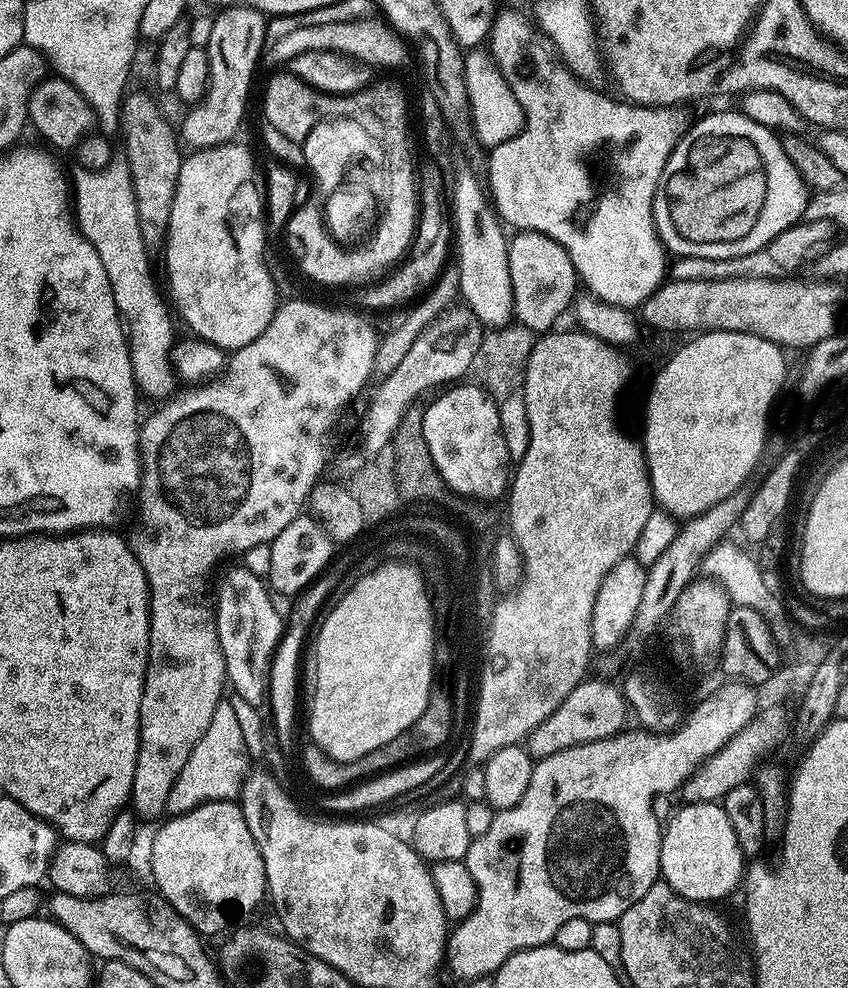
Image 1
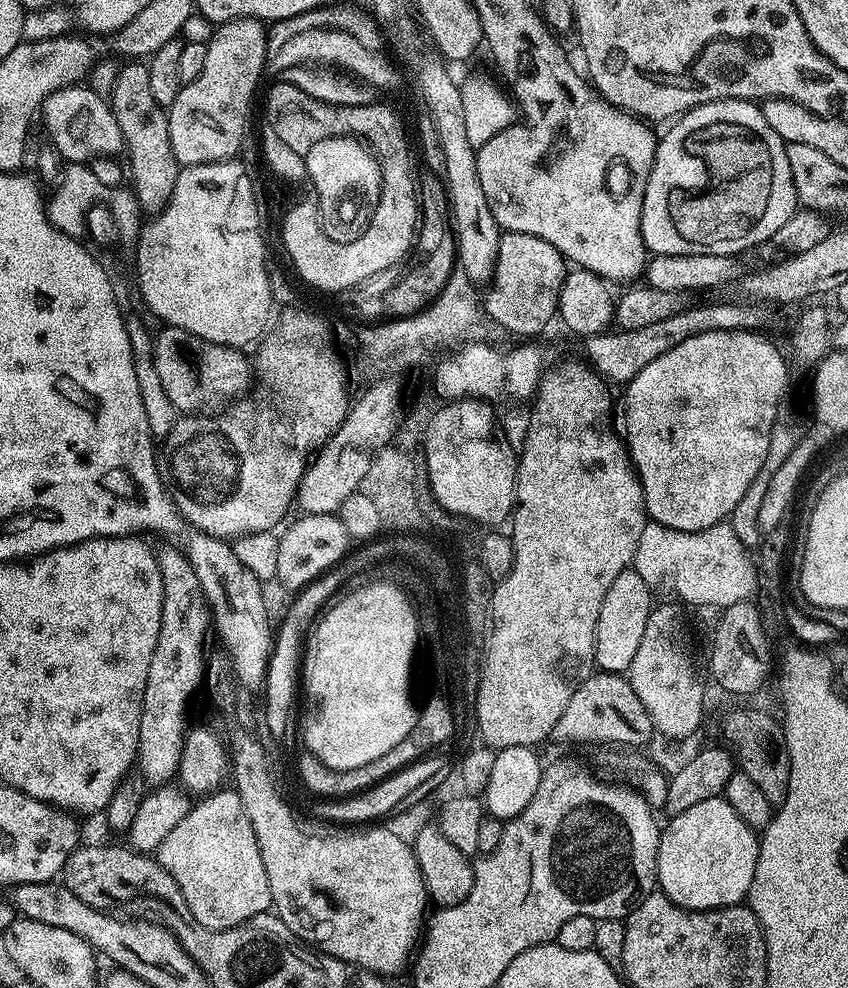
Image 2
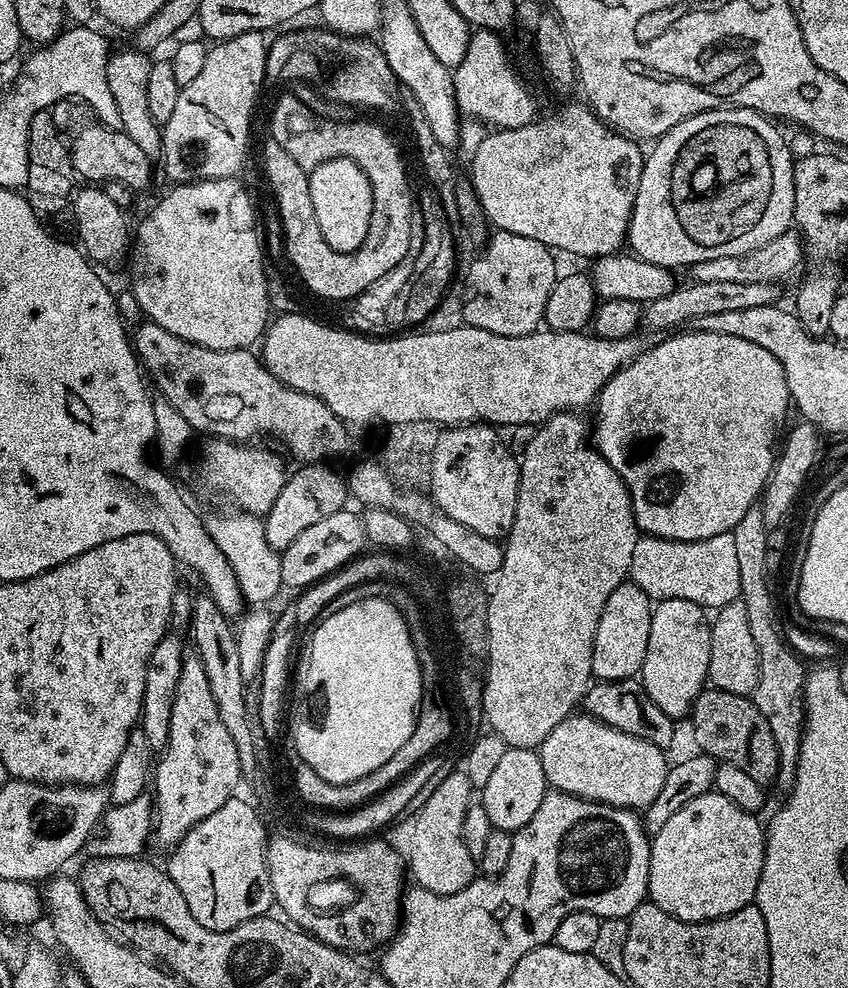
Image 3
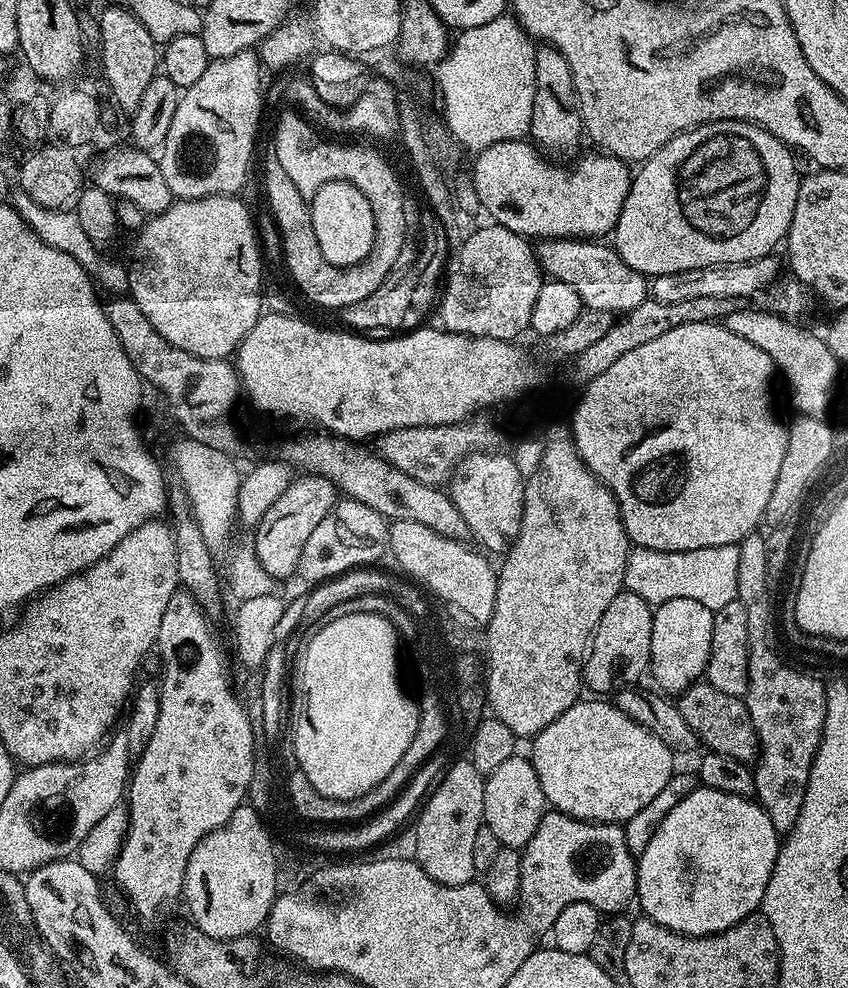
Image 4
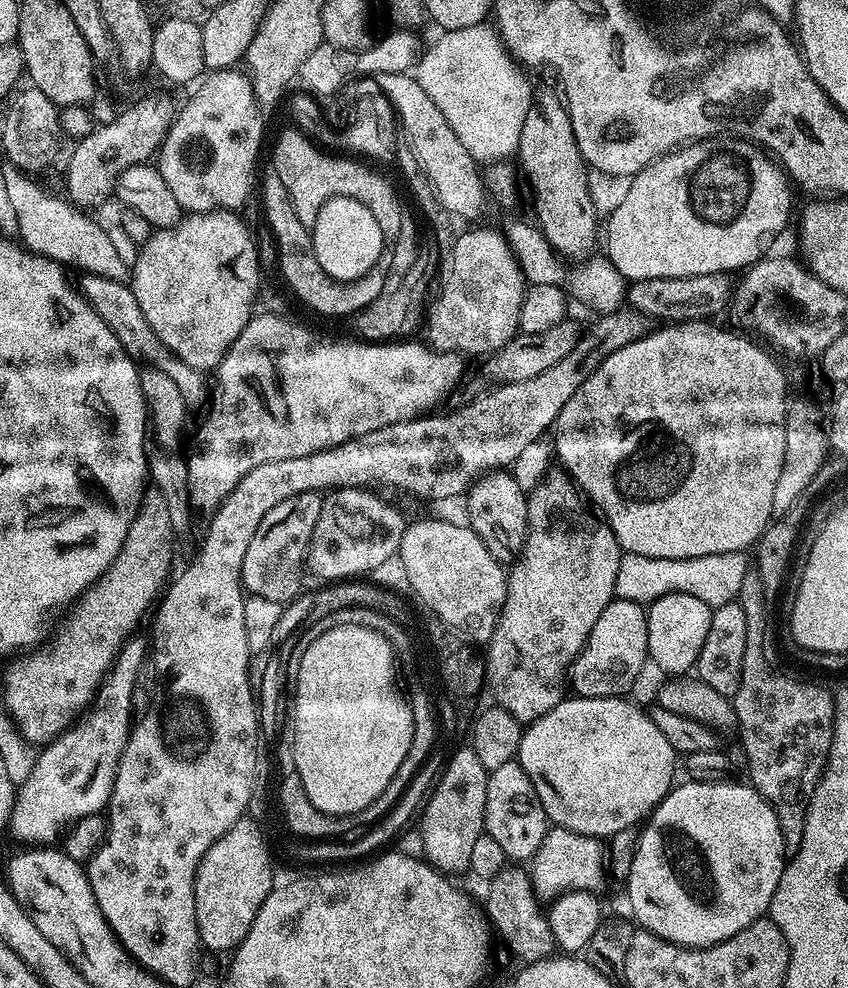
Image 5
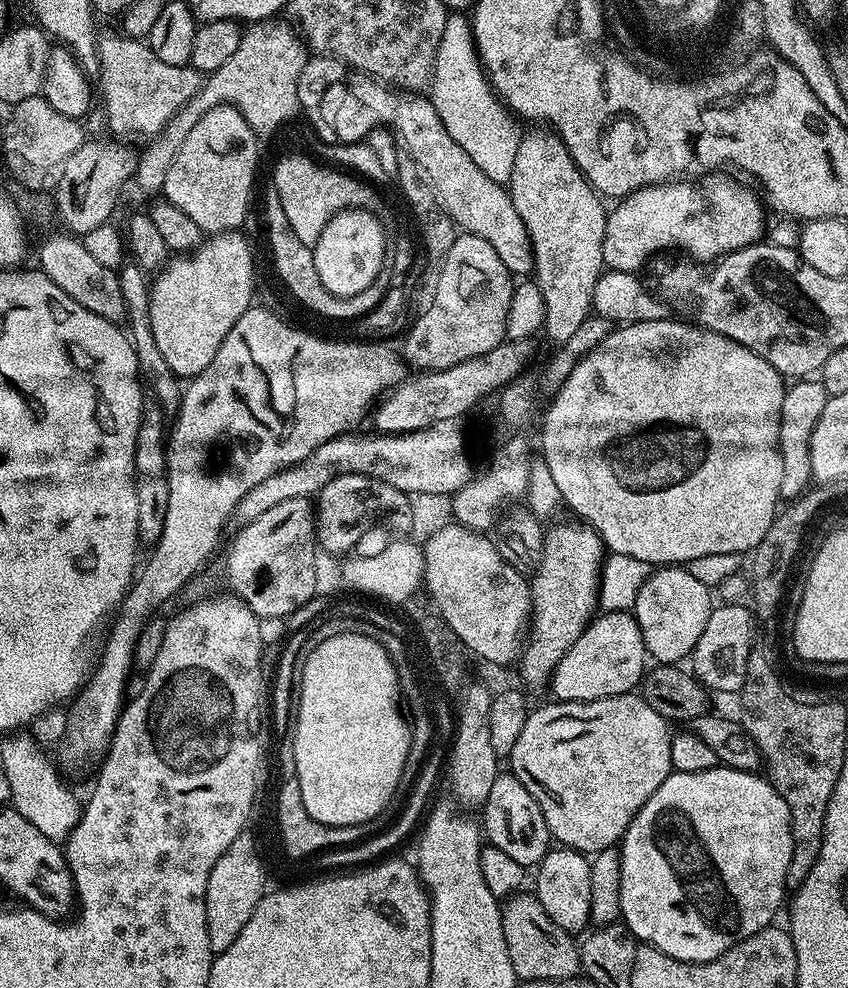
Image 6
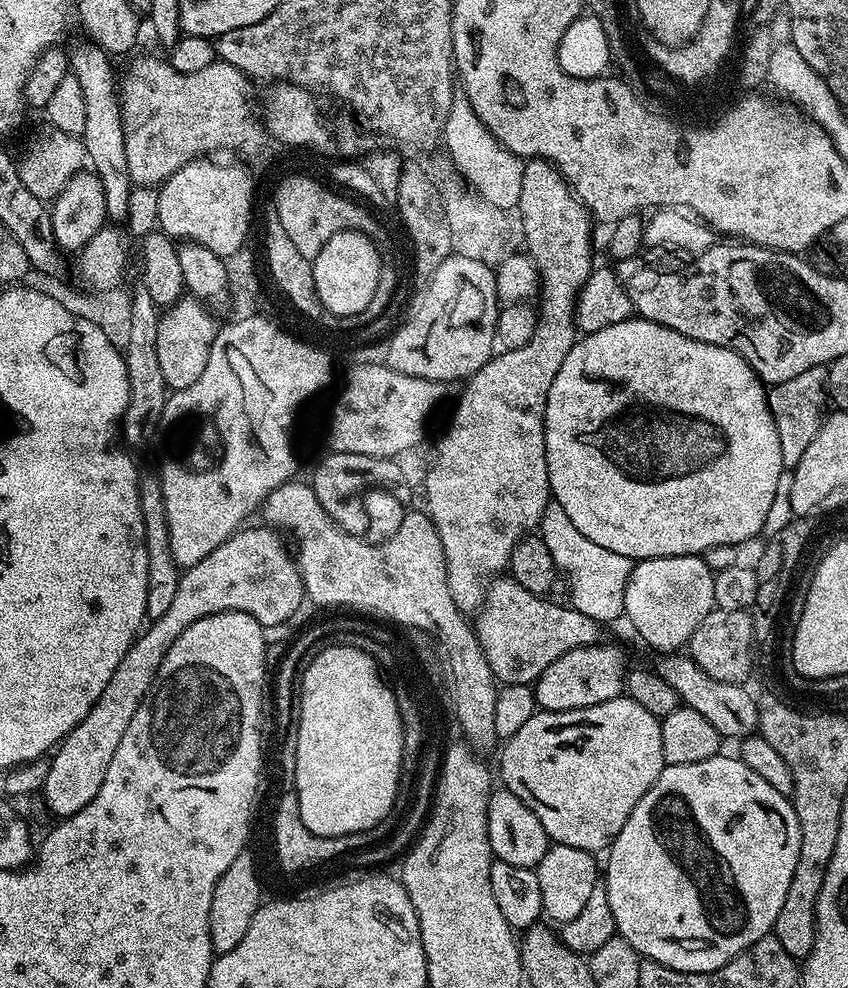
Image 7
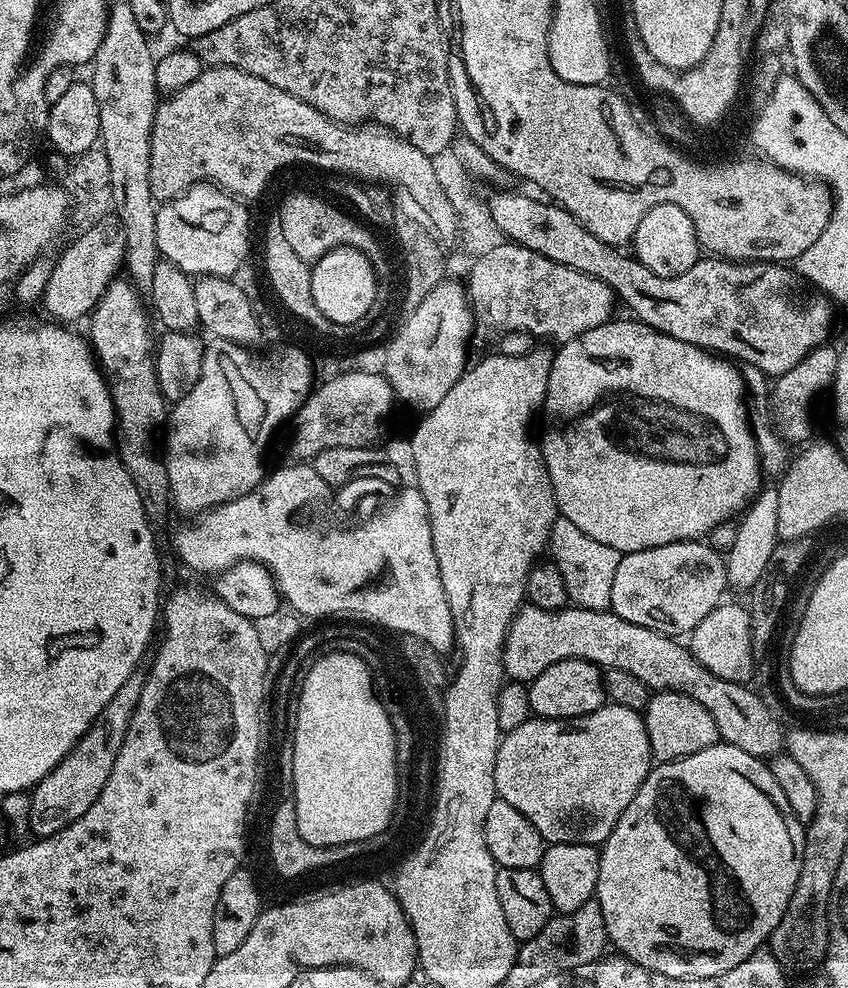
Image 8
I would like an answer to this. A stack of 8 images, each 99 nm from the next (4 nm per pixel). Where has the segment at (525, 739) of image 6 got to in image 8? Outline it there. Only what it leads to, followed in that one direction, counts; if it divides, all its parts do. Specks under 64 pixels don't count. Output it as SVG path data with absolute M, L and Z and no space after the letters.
M608 702L605 703L603 708L574 718L566 718L565 720L529 718L522 722L520 726L507 733L500 741L500 749L496 755L496 765L494 766L494 782L496 783L497 797L510 802L510 806L514 806L514 810L518 810L518 814L526 814L526 818L534 826L534 830L538 830L538 834L548 844L591 844L600 846L610 838L614 826L618 826L618 818L622 818L626 806L630 806L630 802L634 802L634 794L638 794L642 782L653 767L654 757L650 748L650 738L646 734L643 715L635 708L618 706Z

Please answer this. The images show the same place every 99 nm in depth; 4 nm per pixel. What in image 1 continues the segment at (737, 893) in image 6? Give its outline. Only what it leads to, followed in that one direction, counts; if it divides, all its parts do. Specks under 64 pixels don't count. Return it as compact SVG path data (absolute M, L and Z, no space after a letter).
M719 803L684 804L677 807L663 828L664 837L658 840L658 872L663 883L671 886L679 896L697 902L716 902L712 900L720 900L730 895L736 887L741 887L746 857L738 846L738 838L734 838L734 826L730 826L730 818L726 818Z

